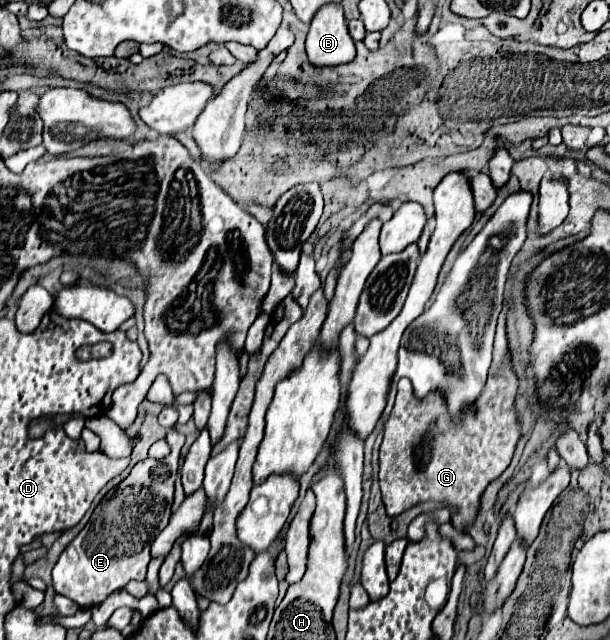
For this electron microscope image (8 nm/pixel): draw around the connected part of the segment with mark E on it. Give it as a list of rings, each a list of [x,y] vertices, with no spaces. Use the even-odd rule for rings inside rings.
[[[169,431],[167,443],[171,453],[161,461],[139,461],[119,483],[119,487],[103,497],[89,523],[59,555],[59,561],[53,567],[53,589],[83,609],[99,605],[113,591],[123,589],[131,579],[145,579],[147,565],[151,561],[149,547],[167,527],[171,515],[173,485],[177,479],[179,451],[185,443],[185,435],[179,431]]]

